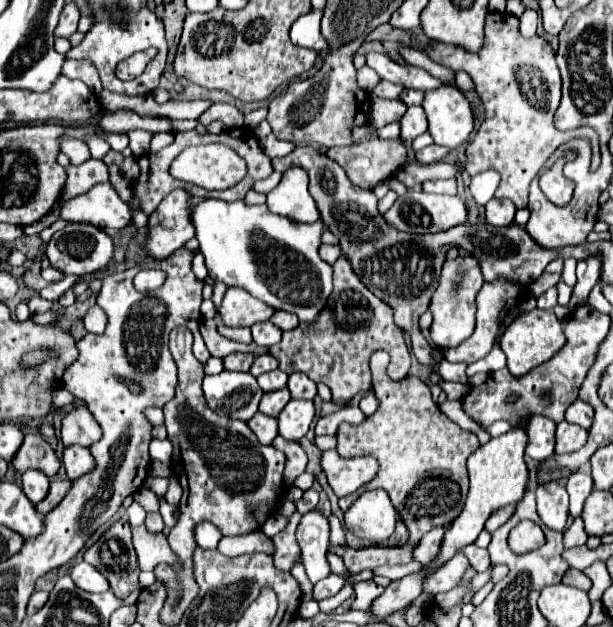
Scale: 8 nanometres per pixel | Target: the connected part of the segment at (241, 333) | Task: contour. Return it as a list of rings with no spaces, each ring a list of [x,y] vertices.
[[[218,321],[218,331],[220,331],[220,335],[224,335],[224,337],[228,337],[228,339],[234,339],[234,341],[238,341],[238,343],[246,343],[246,345],[252,343],[252,335],[250,335],[250,329],[248,329],[248,327],[232,329],[232,327],[226,327],[224,323]]]

